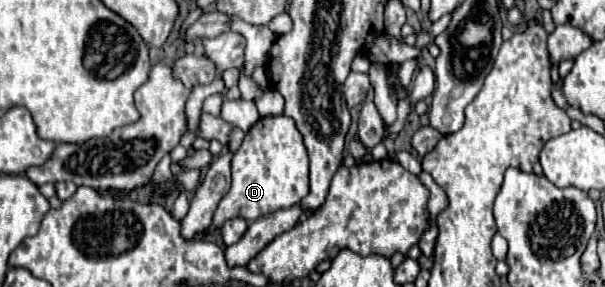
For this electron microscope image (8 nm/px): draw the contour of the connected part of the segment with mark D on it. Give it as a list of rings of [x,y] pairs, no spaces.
[[[288,116],[260,118],[246,132],[238,152],[234,152],[230,170],[232,170],[230,190],[218,202],[212,224],[202,232],[202,236],[210,236],[226,220],[238,216],[246,220],[256,220],[276,210],[290,208],[308,194],[308,152],[300,132],[296,130],[296,124]]]

